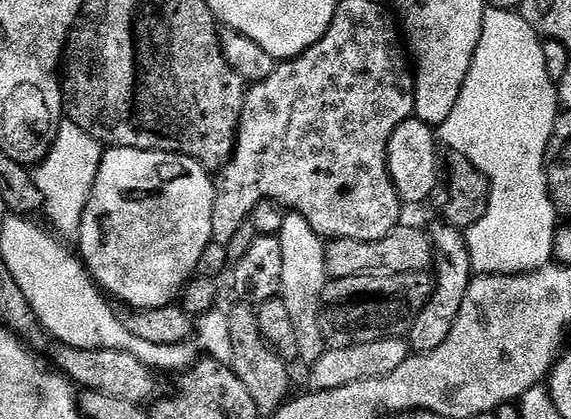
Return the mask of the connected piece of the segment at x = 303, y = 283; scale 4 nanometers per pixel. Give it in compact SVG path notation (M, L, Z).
M295 213L287 216L286 294L283 296L283 300L286 310L290 312L290 321L294 324L294 337L298 337L298 356L301 360L305 359L305 364L308 365L315 363L316 359L322 357L326 350L317 316L315 314L304 315L304 295L313 294L312 296L315 296L323 291L325 285L330 282L324 256L325 246L325 240L317 235L316 230L303 217Z

